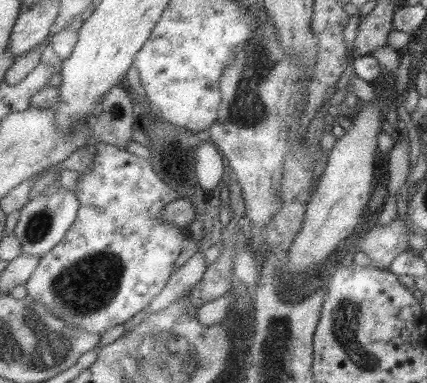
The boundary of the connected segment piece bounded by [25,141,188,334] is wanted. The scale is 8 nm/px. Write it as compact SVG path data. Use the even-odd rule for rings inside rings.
M95 141L94 145L97 153L94 157L92 171L80 175L76 183L75 193L76 197L78 197L78 214L76 220L72 223L72 227L64 236L64 239L40 258L38 266L34 269L32 276L27 280L25 286L27 294L30 295L34 301L44 303L46 309L52 311L58 319L62 319L62 321L68 323L68 325L83 328L90 333L102 334L102 332L106 332L109 328L114 328L114 326L118 326L118 324L126 323L134 314L138 314L142 308L146 308L146 306L152 302L152 299L162 292L162 289L167 285L170 275L175 270L174 263L178 256L180 256L180 252L182 252L182 246L186 244L188 239L184 229L177 228L173 226L172 223L168 223L168 221L160 221L160 219L158 219L164 205L172 202L172 200L178 199L178 192L172 190L164 180L160 179L160 176L156 174L154 167L148 163L147 159L132 152L128 152L127 150L122 150L122 148L116 148L116 146L112 144Z

